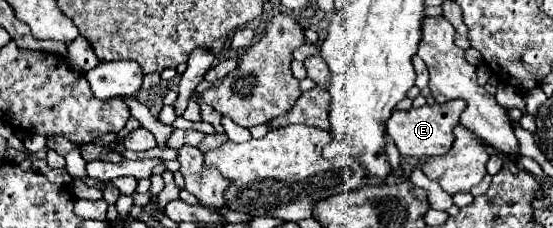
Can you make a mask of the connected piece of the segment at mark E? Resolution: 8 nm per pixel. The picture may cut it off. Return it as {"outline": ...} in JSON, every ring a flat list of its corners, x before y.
{"outline":[[447,101,443,105,433,103,433,105,423,105,419,109,411,107,409,111,395,111,385,127,387,133,393,137,399,153,403,157,437,157,437,155,445,155,451,145,453,145,453,129,459,123,459,115,463,113,465,103,463,101]]}

